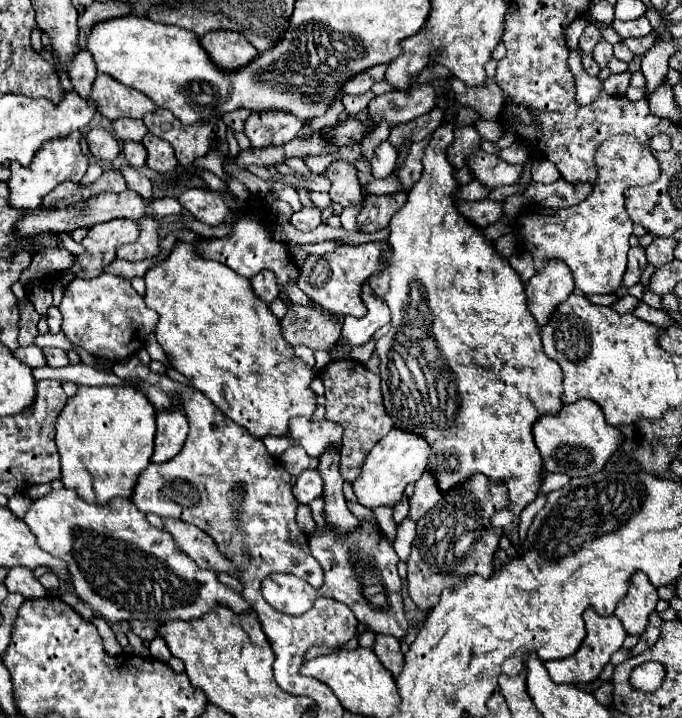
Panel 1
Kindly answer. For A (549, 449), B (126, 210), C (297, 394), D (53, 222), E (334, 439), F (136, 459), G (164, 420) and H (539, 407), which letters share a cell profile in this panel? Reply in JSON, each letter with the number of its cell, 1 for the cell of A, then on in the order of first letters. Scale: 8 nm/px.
{"A":1,"B":2,"C":3,"D":2,"E":4,"F":5,"G":6,"H":7}

